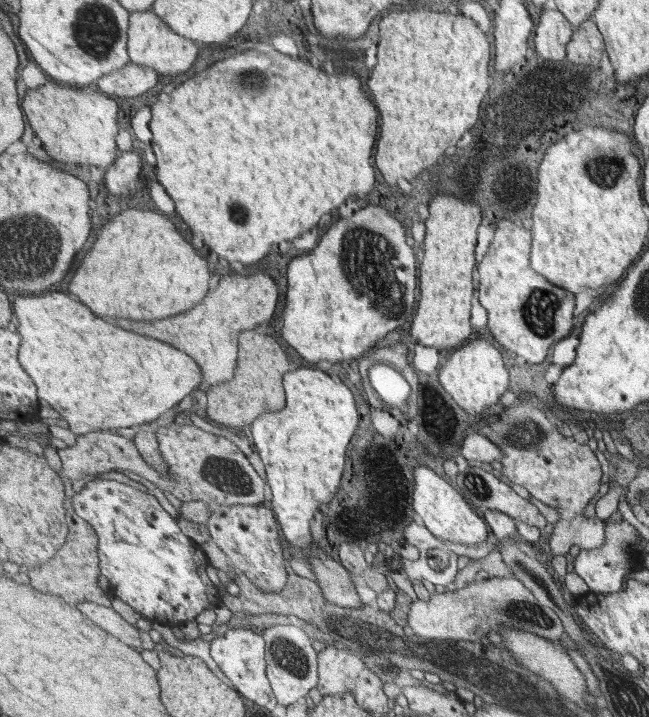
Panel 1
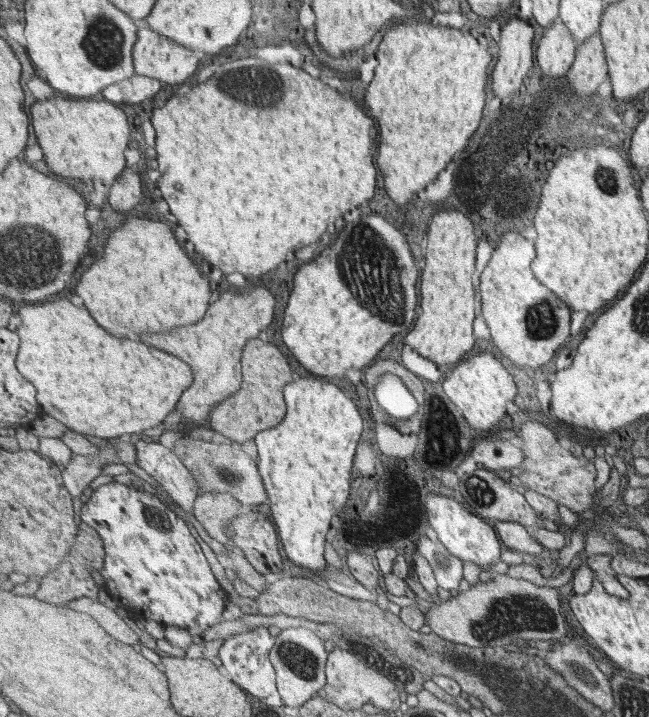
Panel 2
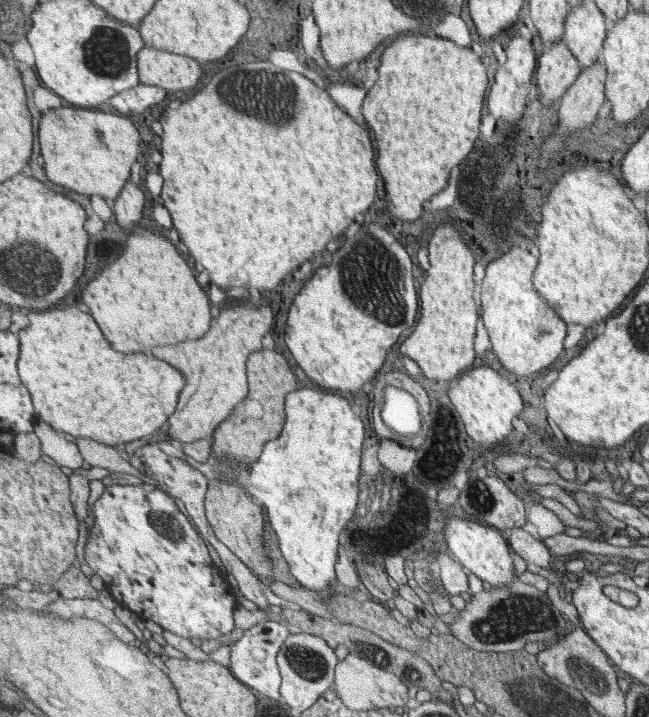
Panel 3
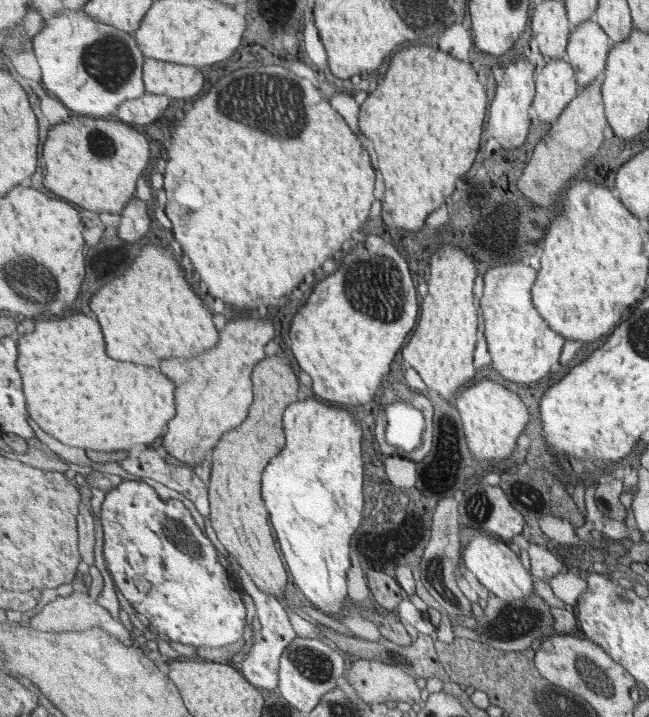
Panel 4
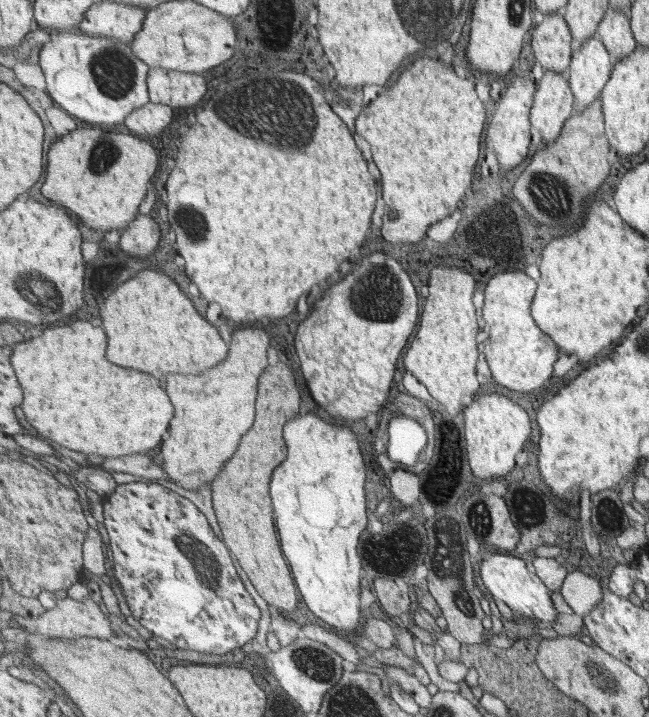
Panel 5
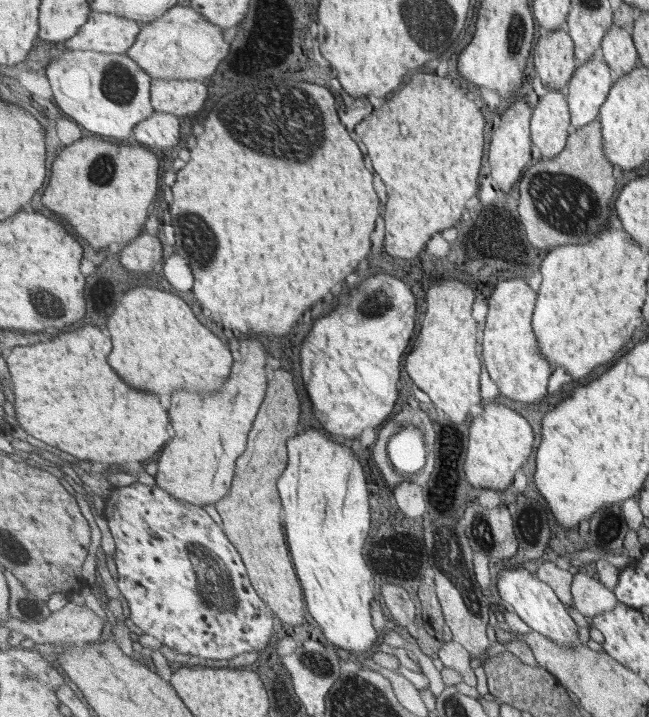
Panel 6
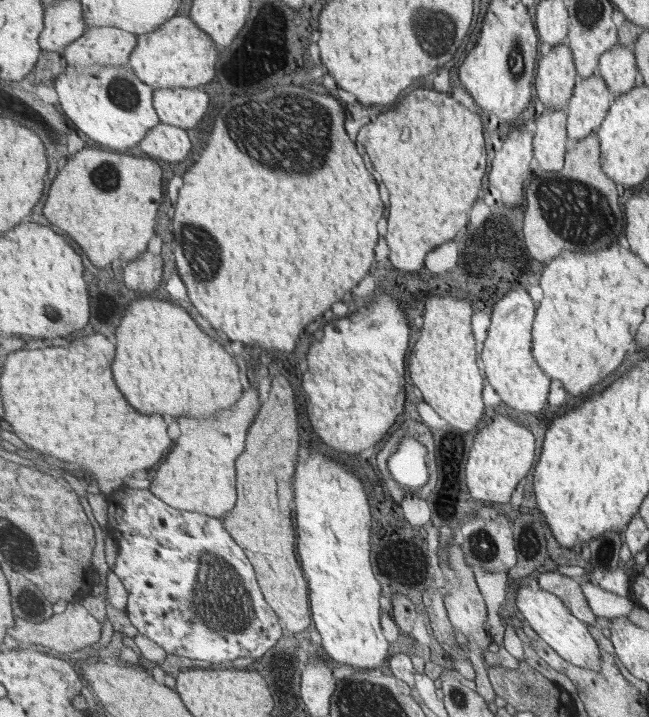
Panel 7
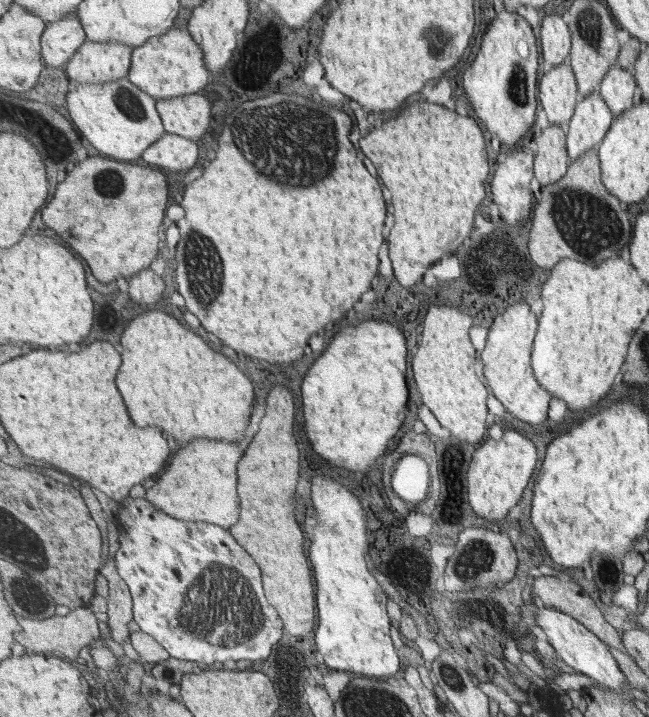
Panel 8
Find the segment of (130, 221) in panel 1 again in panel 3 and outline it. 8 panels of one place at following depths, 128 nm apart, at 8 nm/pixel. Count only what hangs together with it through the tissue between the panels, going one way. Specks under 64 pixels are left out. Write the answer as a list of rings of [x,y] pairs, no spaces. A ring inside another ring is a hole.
[[[135,227],[127,238],[126,246],[121,258],[115,264],[105,266],[105,272],[99,278],[95,278],[89,286],[85,286],[83,289],[85,292],[82,291],[85,304],[91,308],[91,314],[101,324],[105,336],[109,336],[113,348],[117,348],[117,352],[133,354],[133,352],[149,352],[156,346],[173,346],[186,340],[203,338],[212,327],[212,303],[205,294],[207,288],[199,286],[193,270],[189,268],[187,260],[179,254],[179,250],[167,238]],[[129,324],[135,326],[137,332],[141,332],[141,342],[145,344],[129,344],[129,340],[131,342],[135,340],[129,338],[129,334],[135,336],[133,334],[135,330],[131,330]]]

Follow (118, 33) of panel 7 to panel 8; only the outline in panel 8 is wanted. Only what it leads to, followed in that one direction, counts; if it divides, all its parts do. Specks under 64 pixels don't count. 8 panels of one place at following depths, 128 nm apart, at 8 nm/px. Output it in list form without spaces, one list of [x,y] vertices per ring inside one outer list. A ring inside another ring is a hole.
[[[86,40],[68,62],[65,74],[77,84],[103,84],[127,77],[134,49],[118,42]]]

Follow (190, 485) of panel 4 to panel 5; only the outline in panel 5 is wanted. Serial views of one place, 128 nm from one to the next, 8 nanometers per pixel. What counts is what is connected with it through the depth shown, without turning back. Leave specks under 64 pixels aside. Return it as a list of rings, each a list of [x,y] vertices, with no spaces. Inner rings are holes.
[[[130,454],[129,456],[119,456],[117,458],[104,459],[103,470],[113,470],[113,472],[124,472],[135,476],[142,476],[147,479],[169,480],[174,482],[162,468],[162,465],[153,463],[147,454]]]

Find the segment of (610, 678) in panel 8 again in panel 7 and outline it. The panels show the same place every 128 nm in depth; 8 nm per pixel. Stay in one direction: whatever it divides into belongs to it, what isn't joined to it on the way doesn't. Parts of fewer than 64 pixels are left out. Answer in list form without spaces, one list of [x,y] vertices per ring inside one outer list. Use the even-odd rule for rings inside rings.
[[[526,585],[520,586],[516,592],[515,604],[532,629],[549,645],[551,645],[565,660],[575,666],[582,666],[593,671],[601,671],[604,653],[600,644],[589,632],[587,623],[579,620],[560,596],[543,590],[531,590]]]

